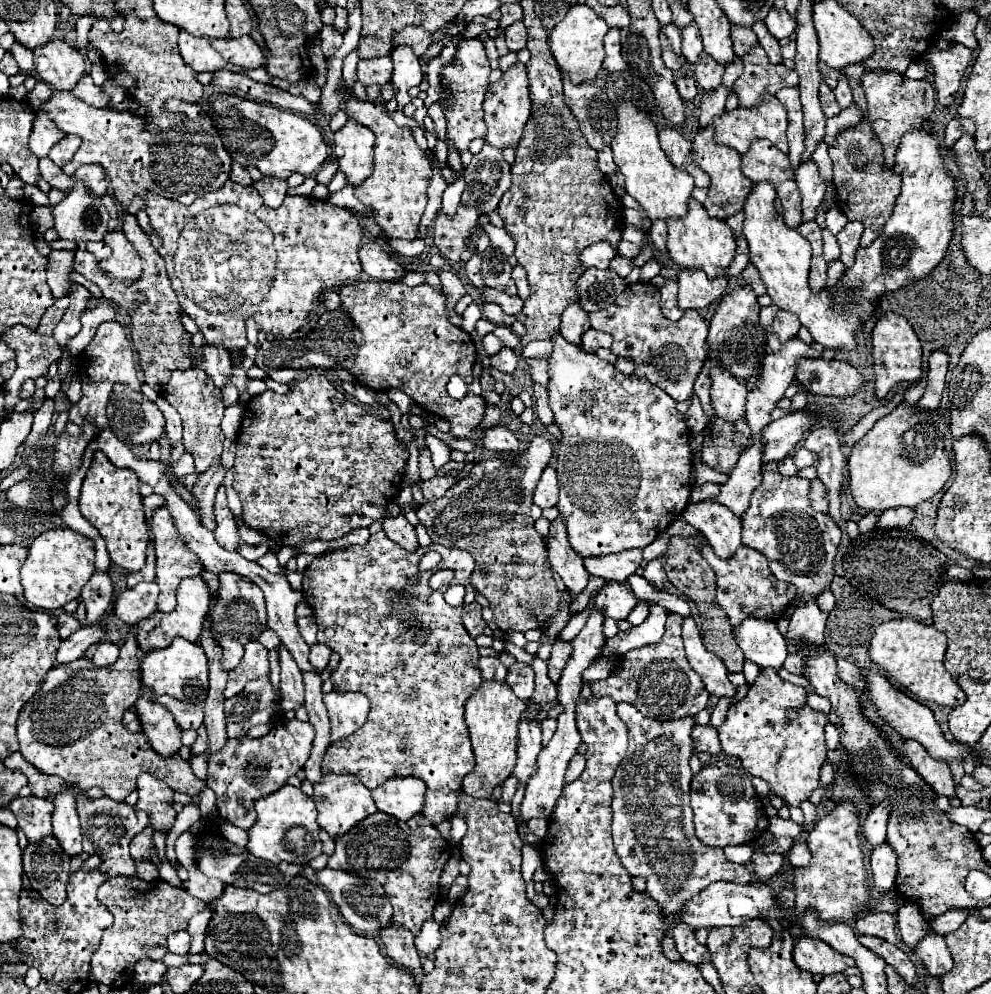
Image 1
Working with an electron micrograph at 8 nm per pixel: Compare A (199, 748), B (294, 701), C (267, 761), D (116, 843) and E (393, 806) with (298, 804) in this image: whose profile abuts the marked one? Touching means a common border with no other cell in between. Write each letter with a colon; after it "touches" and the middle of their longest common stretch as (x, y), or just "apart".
A: apart
B: apart
C: touches (260, 799)
D: apart
E: apart

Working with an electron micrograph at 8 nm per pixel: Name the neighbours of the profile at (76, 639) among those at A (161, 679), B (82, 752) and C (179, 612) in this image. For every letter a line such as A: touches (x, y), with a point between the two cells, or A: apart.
A: apart
B: touches (67, 664)
C: apart

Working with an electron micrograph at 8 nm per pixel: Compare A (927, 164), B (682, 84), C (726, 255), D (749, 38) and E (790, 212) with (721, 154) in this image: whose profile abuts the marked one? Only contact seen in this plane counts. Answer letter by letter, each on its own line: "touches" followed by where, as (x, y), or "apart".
A: touches (747, 196)
B: apart
C: touches (710, 215)
D: apart
E: touches (744, 174)

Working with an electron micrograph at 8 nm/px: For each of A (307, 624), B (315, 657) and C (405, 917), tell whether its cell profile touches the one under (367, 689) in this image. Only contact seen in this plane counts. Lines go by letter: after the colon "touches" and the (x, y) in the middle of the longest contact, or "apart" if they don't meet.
A: touches (317, 627)
B: touches (326, 645)
C: touches (426, 819)

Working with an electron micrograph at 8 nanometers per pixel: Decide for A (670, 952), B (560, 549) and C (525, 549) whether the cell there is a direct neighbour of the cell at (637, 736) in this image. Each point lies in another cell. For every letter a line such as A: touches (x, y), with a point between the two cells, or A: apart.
A: touches (675, 946)
B: apart
C: apart

